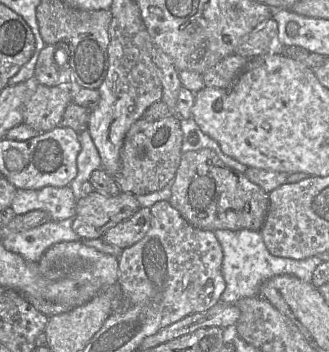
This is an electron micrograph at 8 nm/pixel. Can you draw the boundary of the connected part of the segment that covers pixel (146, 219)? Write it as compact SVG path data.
M140 207L132 217L108 229L102 239L108 244L125 249L140 241L150 227L150 208Z

